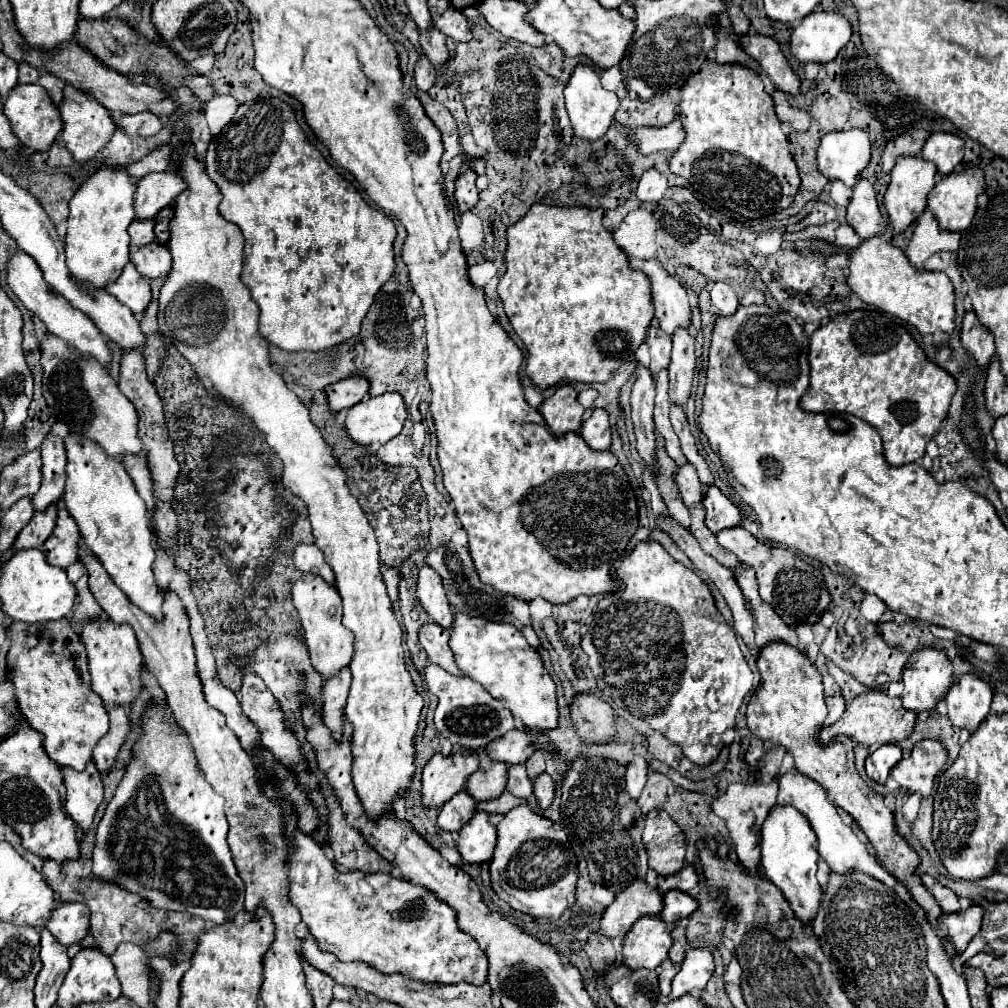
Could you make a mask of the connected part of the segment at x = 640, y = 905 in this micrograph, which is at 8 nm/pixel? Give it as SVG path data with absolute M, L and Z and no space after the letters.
M635 880L629 888L617 894L615 902L601 918L601 934L607 938L623 938L625 932L641 916L659 916L663 908L663 894L651 888L645 880Z

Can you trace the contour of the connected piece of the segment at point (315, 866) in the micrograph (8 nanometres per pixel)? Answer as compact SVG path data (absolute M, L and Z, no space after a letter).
M301 830L295 832L295 848L289 854L289 898L299 908L303 922L307 924L309 932L317 938L319 948L325 952L333 952L339 960L351 962L361 960L373 964L379 972L385 974L403 974L423 982L439 982L439 984L457 984L467 982L473 986L483 986L487 980L487 956L479 948L479 944L469 936L461 934L457 926L457 916L453 908L449 908L443 900L437 900L427 888L407 882L403 878L393 878L391 874L377 872L367 874L367 882L373 888L373 894L363 894L359 882L365 880L363 872L345 872L339 870L325 848L321 848L311 836L303 834Z

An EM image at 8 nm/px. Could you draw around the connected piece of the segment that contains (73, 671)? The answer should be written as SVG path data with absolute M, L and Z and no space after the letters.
M69 620L43 624L15 622L9 634L11 648L7 660L23 718L45 736L43 748L53 762L61 768L85 768L93 760L97 740L109 730L109 714L103 700L91 690L85 646Z

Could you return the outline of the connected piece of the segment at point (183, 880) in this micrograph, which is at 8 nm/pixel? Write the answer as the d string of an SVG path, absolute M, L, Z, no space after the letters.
M159 702L143 718L145 732L133 748L135 756L129 762L125 776L117 786L117 792L109 802L105 816L97 828L93 874L147 898L155 908L189 912L207 920L209 924L223 924L243 910L245 896L243 880L237 876L237 868L231 860L231 850L227 846L229 826L223 812L225 800L215 794L213 788L205 782L203 772L197 768L193 748L185 732L173 726L167 718L167 706Z

